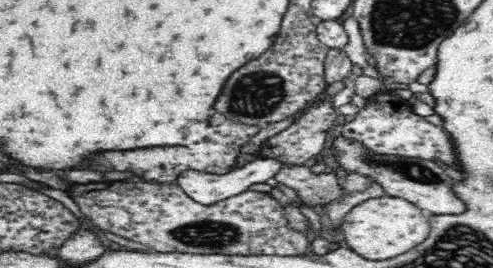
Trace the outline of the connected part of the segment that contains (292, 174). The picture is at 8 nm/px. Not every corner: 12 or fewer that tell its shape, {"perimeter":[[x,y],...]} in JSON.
{"perimeter":[[286,166],[274,177],[305,206],[343,196],[335,173]]}

